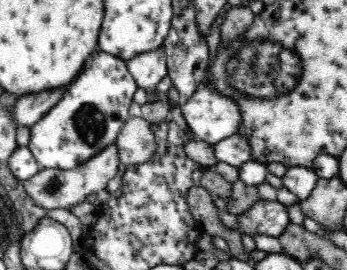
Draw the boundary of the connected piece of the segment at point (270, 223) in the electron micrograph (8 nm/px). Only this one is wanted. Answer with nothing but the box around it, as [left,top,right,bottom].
[232,199,290,238]

